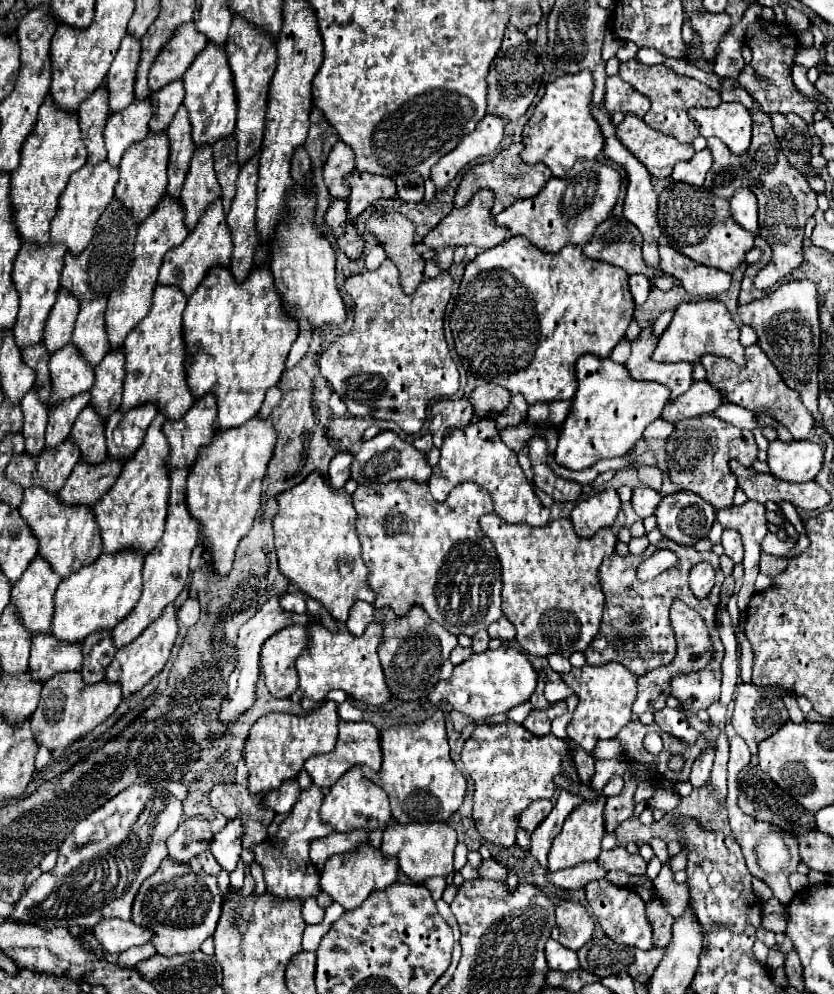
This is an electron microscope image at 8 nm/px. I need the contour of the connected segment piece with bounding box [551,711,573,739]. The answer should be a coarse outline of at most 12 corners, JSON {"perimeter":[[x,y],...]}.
{"perimeter":[[573,712],[555,718],[551,733],[558,738],[567,737],[566,726]]}

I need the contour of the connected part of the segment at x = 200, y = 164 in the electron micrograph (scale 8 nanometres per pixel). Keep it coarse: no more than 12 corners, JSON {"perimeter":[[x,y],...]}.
{"perimeter":[[212,146],[194,152],[180,200],[186,226],[220,198]]}

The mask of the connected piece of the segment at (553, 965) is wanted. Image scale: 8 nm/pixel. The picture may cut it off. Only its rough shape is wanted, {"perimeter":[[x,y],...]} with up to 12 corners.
{"perimeter":[[558,940],[546,942],[550,970],[578,970],[576,952]]}

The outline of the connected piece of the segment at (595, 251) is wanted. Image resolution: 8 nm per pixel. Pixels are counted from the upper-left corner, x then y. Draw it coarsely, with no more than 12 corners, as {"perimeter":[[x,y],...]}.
{"perimeter":[[624,218],[596,226],[588,258],[646,274],[642,236]]}

